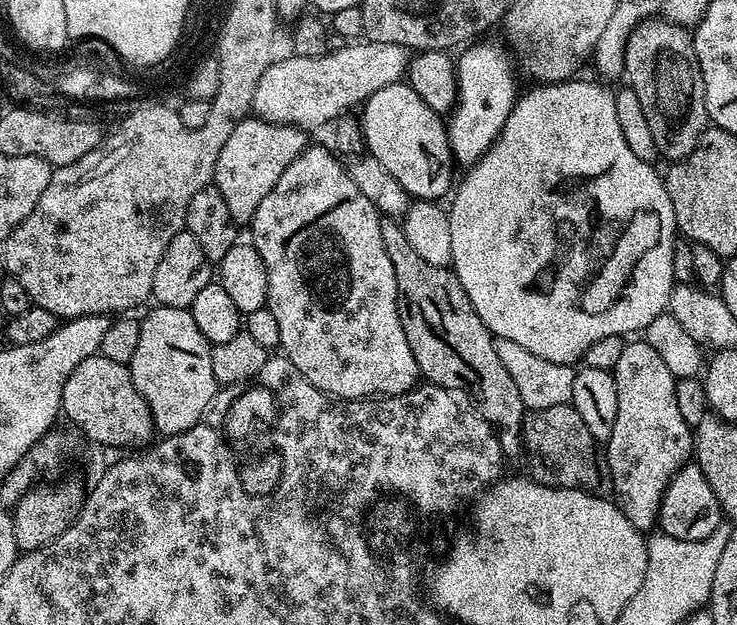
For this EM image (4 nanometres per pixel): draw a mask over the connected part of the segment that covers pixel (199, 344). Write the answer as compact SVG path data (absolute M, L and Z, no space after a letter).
M153 307L148 317L140 320L138 350L130 365L132 381L146 398L155 431L161 437L177 436L204 419L207 403L214 398L218 385L210 366L212 345L202 338L187 308Z

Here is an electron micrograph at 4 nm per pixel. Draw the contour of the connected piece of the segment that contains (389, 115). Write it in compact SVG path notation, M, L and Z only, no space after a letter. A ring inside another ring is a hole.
M407 82L382 86L364 101L362 111L358 119L367 151L402 182L409 197L436 202L439 196L449 195L454 184L454 157L441 113L430 110Z

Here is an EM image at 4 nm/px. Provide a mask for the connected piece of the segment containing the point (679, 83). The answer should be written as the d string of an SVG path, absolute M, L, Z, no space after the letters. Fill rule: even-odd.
M665 18L641 21L628 38L623 77L627 87L638 95L661 157L668 162L688 157L710 122L705 104L705 80L691 33Z

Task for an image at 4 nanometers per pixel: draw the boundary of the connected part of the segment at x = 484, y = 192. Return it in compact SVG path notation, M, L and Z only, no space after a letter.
M576 79L532 86L536 88L517 99L510 118L506 118L506 126L502 126L490 150L486 150L477 164L465 171L468 173L465 174L464 181L455 185L451 197L452 208L447 209L452 243L450 268L456 273L462 290L466 290L478 318L482 318L493 337L501 336L510 342L518 342L518 346L526 346L526 350L530 350L530 354L538 354L538 358L570 365L583 361L586 350L590 350L598 338L639 333L636 332L639 328L640 331L647 329L649 322L664 313L674 283L672 246L678 240L674 210L670 206L668 192L664 189L661 173L656 173L652 164L642 162L642 158L634 155L630 146L626 146L626 138L622 138L622 126L618 126L618 110L614 110L616 97L613 89L603 88L592 80Z

